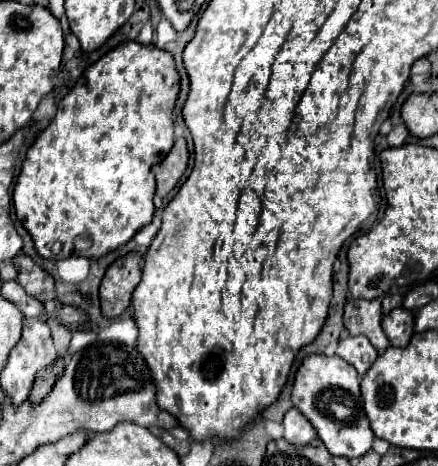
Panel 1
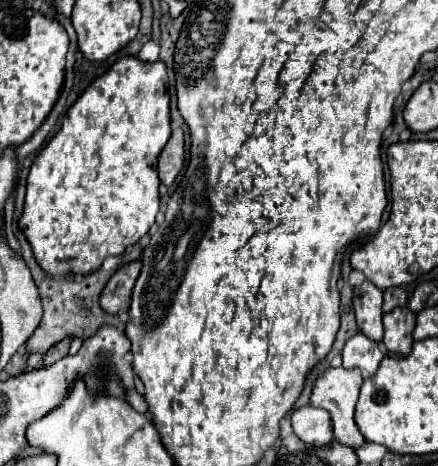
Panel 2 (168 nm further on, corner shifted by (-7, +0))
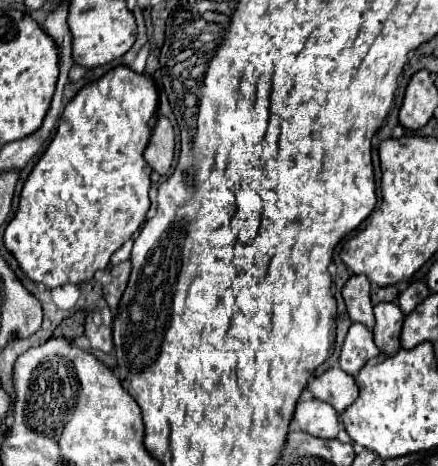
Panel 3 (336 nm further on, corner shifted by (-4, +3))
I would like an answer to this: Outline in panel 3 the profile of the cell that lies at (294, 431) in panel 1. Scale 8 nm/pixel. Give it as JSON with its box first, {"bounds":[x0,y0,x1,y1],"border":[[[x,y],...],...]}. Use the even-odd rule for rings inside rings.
{"bounds":[294,400,338,438],"border":[[[320,400],[298,402],[294,420],[302,432],[316,438],[336,438],[338,434],[338,414],[336,410]]]}

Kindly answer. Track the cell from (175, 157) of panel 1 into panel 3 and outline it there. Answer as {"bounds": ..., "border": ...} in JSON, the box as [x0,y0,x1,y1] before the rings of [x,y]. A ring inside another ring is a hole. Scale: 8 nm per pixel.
{"bounds":[144,116,174,176],"border":[[[166,116],[158,118],[144,158],[154,172],[158,172],[160,176],[168,174],[174,160],[174,128]]]}

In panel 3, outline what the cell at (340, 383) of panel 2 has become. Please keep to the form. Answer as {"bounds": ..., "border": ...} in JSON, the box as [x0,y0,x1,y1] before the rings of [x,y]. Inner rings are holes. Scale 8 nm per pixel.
{"bounds":[308,368,358,414],"border":[[[330,368],[322,376],[312,378],[308,390],[314,398],[332,404],[338,414],[342,414],[358,396],[354,376],[346,374],[340,368]]]}

